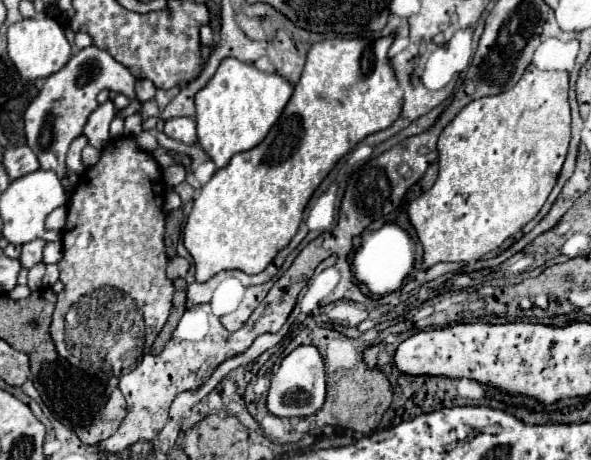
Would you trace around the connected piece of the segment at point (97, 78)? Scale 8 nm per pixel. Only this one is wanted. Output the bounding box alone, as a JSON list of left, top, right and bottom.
[24,46,136,178]

